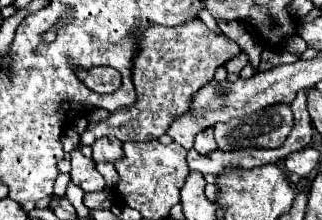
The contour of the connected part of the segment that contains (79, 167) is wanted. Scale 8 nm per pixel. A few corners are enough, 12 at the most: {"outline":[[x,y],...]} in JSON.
{"outline":[[71,151],[71,181],[83,191],[101,191],[105,179],[95,161]]}

